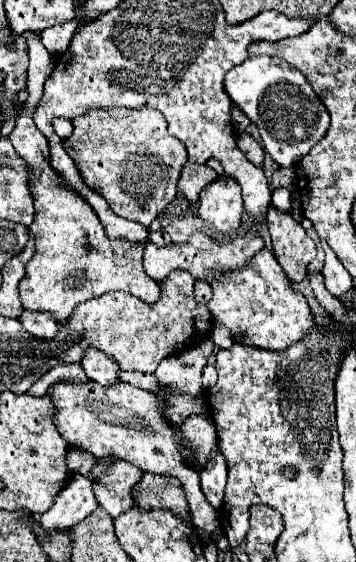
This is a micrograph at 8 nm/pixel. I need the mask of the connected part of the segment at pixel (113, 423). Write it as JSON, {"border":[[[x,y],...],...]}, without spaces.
{"border":[[[93,380],[81,382],[57,382],[47,388],[47,394],[53,400],[53,424],[59,434],[77,448],[91,452],[97,458],[119,458],[131,462],[143,472],[175,476],[185,488],[193,526],[211,534],[219,526],[219,512],[207,502],[201,492],[200,477],[197,472],[187,468],[177,452],[173,430],[169,422],[163,418],[157,398],[141,388],[135,388],[125,382],[117,382],[113,386],[101,386]]]}

